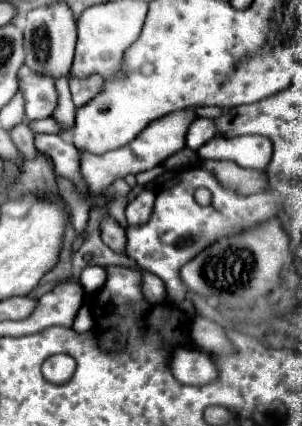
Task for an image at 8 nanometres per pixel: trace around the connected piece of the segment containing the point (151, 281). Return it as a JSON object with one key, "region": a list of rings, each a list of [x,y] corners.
{"region":[[[142,272],[142,276],[144,276],[144,294],[146,294],[146,298],[152,302],[152,304],[156,304],[156,302],[164,302],[164,298],[166,298],[166,290],[164,290],[164,282],[158,278],[158,276],[154,276],[154,274],[150,274],[150,272]]]}

